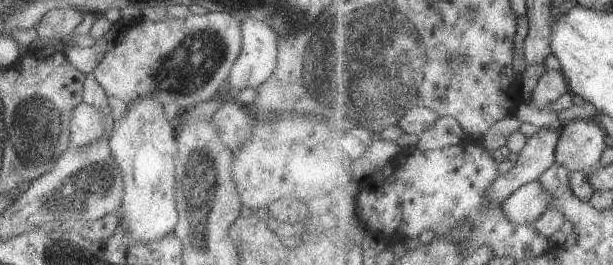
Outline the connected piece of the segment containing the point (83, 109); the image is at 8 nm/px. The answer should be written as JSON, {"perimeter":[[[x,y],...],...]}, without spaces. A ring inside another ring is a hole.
{"perimeter":[[[79,103],[71,109],[69,119],[70,145],[75,151],[103,135],[103,113],[91,105]]]}

